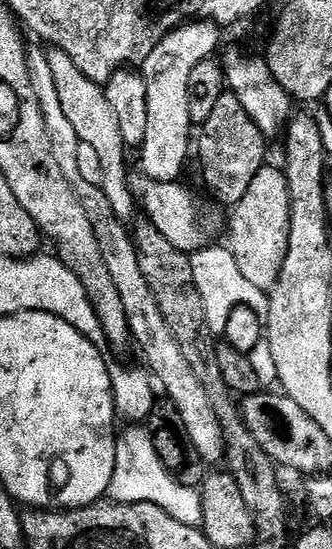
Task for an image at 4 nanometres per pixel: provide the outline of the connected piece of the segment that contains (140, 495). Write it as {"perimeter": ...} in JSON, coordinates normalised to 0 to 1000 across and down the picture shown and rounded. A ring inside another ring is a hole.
{"perimeter":[[[392,776],[377,783],[383,787],[370,794],[364,789],[352,796],[349,856],[337,863],[337,878],[331,880],[331,894],[325,898],[328,909],[361,918],[467,918],[482,922],[482,929],[518,936],[518,944],[530,944],[530,951],[542,951],[554,958],[578,958],[581,962],[599,960],[608,951],[605,894],[530,878],[530,871],[518,871],[518,863],[506,863],[494,842],[482,842],[482,827],[470,827],[470,812],[458,812],[458,798],[446,781],[434,776]]]}

